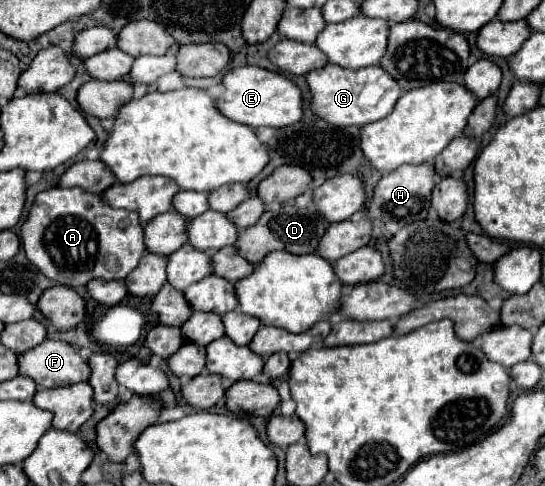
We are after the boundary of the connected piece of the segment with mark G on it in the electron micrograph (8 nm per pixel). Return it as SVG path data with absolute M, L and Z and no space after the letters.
M329 63L309 73L307 85L313 95L311 99L313 111L335 127L351 127L351 125L363 127L367 123L379 121L393 111L397 99L401 97L401 87L397 85L397 81L379 65L353 71Z

